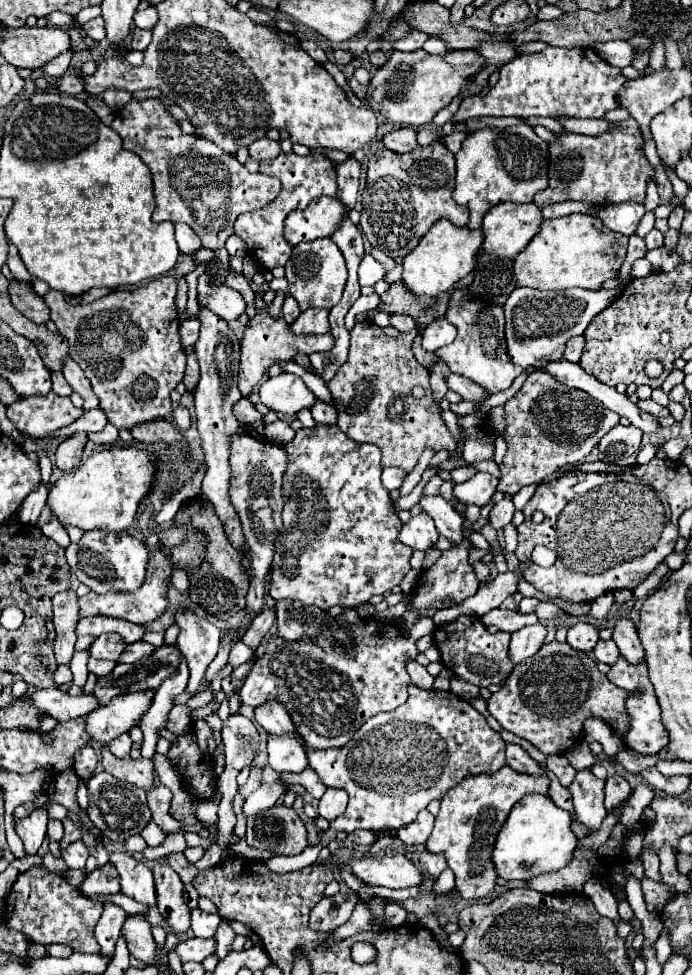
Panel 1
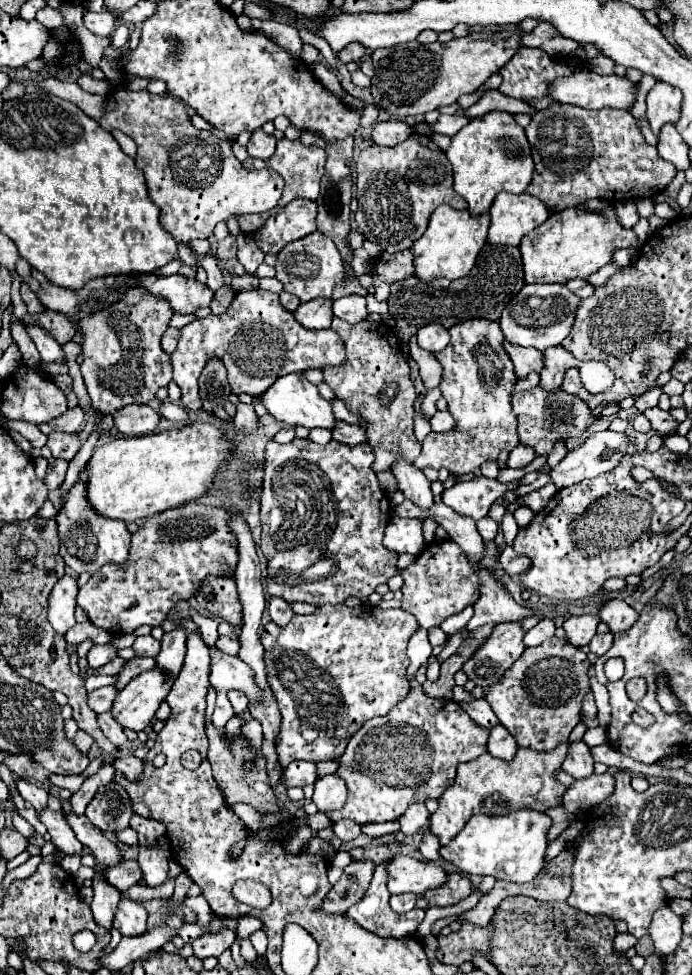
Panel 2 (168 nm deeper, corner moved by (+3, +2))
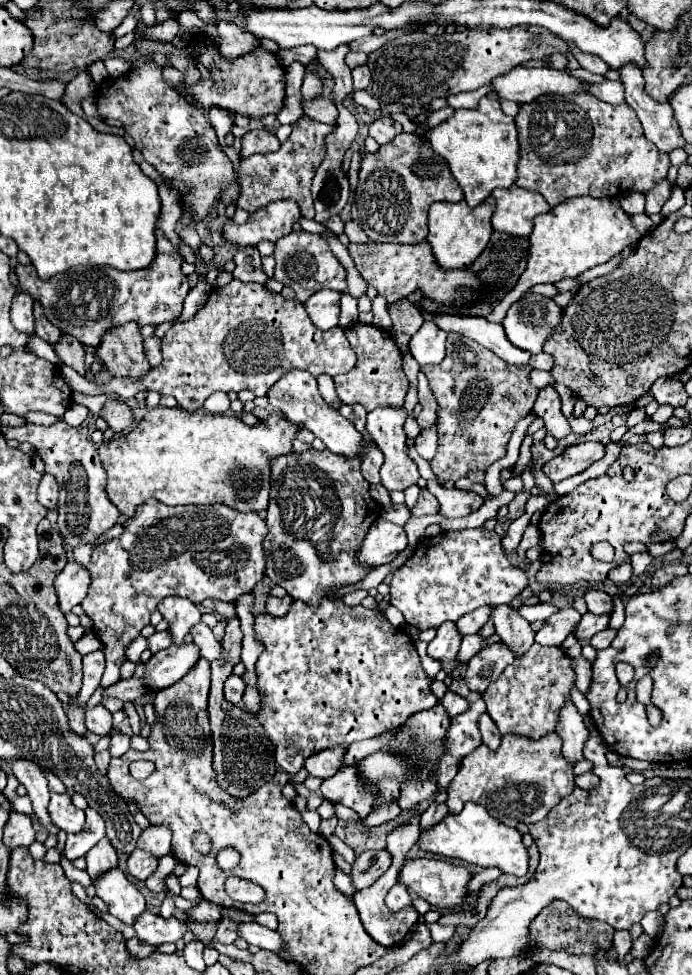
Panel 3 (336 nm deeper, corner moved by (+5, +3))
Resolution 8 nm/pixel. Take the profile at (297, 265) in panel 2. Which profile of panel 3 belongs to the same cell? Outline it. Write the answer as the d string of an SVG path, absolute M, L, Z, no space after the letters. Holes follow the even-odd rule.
M296 229L284 235L282 239L276 241L274 257L276 257L274 279L286 287L292 287L300 303L304 303L310 295L314 295L320 289L334 289L338 293L346 291L346 269L332 255L328 243L316 233L306 233L302 229Z

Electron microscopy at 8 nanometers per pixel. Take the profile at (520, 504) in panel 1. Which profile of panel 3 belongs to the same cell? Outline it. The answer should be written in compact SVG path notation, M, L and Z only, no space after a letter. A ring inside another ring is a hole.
M584 441L578 445L570 445L560 455L550 459L542 467L542 471L548 475L548 479L552 483L560 483L560 481L584 471L588 465L596 463L598 459L602 459L604 453L606 453L606 449L598 441Z

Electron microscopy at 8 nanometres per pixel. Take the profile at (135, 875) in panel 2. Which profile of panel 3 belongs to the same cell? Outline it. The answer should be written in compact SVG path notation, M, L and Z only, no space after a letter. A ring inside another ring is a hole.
M136 849L128 857L128 873L136 877L138 881L146 881L158 867L158 859L154 855L148 855L144 849Z

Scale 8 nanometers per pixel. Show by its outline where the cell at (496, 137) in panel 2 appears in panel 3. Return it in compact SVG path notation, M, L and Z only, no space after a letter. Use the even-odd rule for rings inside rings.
M484 97L474 109L456 109L452 117L430 129L426 137L432 143L432 149L448 161L450 171L460 183L464 199L470 207L480 205L494 189L514 185L518 133L514 119L502 113L498 101Z

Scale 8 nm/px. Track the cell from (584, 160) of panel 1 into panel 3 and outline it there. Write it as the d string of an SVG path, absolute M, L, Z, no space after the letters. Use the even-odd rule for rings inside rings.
M590 93L542 95L536 103L520 105L514 117L520 159L516 185L538 191L550 207L570 197L618 197L624 191L648 191L666 177L670 159L642 133L630 105L600 103Z

